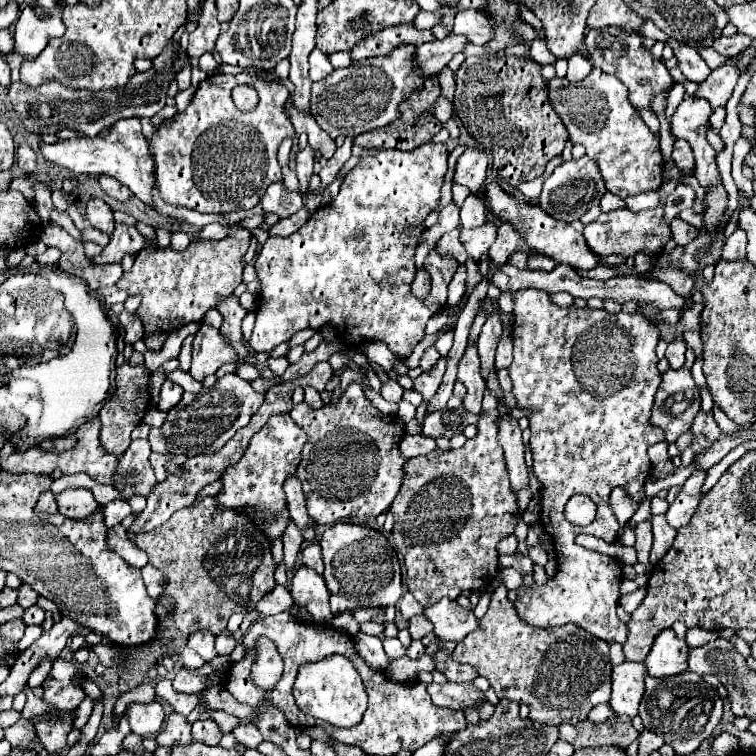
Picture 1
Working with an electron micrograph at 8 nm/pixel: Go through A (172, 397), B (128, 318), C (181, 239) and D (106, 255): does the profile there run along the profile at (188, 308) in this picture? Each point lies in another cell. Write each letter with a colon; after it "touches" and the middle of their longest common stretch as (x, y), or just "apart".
A: apart
B: touches (142, 323)
C: touches (180, 250)
D: touches (144, 246)

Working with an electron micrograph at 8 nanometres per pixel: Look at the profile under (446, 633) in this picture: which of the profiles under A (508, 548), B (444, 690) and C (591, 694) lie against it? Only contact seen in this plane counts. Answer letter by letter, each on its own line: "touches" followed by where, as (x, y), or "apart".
A: apart
B: apart
C: touches (470, 632)

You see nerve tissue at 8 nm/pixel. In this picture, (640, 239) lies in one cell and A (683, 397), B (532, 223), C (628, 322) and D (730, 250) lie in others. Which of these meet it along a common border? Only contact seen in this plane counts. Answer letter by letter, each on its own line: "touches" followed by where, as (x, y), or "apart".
A: apart
B: touches (588, 245)
C: apart
D: apart

